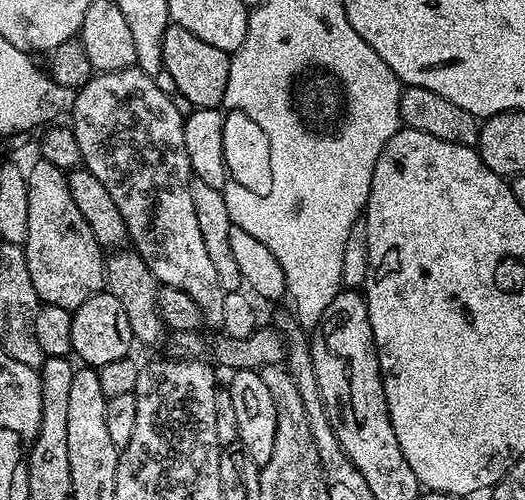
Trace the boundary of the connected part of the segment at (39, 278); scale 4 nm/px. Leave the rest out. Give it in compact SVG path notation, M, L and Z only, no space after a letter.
M39 157L31 168L26 168L25 174L29 193L29 233L21 246L25 261L29 261L29 277L33 280L33 289L37 289L40 304L61 305L61 309L76 311L86 299L104 290L104 248L100 247L97 237L93 237L93 229L89 229L85 217L81 217L81 209L77 209L73 193L69 193L67 175L60 167Z

